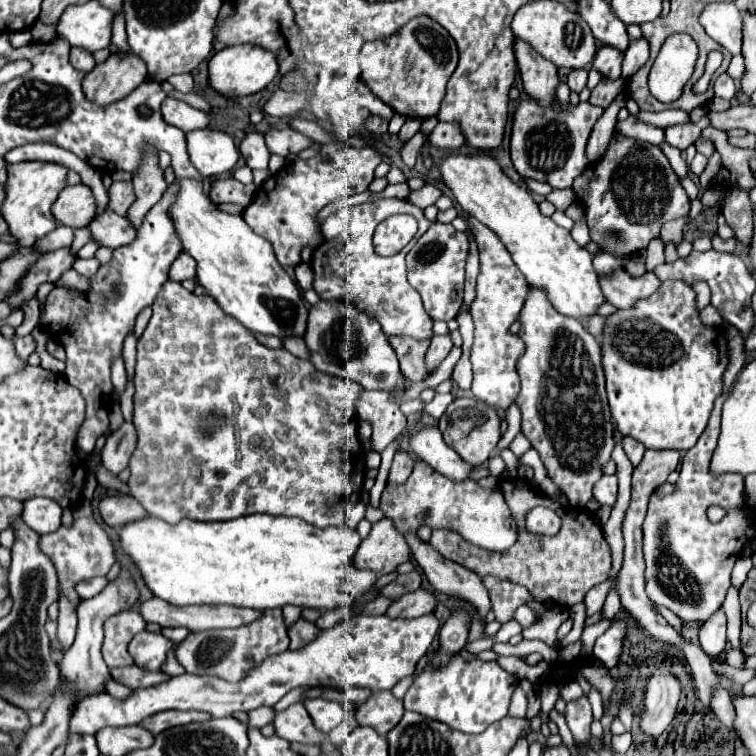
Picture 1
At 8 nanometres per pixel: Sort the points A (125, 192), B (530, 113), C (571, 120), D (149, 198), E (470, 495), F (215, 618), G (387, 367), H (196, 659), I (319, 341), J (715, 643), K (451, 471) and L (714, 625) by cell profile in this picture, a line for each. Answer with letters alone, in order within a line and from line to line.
A
B C
D
E
F
G I
H
J L
K

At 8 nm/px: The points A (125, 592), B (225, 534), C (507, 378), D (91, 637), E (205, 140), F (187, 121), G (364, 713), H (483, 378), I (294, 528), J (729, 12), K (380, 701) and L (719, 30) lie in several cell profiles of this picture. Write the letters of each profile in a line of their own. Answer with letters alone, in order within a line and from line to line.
A D
B I
C H
E
F
G K
J L

